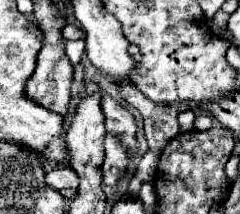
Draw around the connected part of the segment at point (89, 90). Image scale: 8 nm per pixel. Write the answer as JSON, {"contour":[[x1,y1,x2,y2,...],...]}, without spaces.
{"contour":[[87,80,85,82,85,94,89,96,89,94,95,94,95,92,101,94,101,110,105,114,107,132,117,134,117,138,121,138,121,144,125,144,129,152,135,152,135,148,137,148,137,138,135,138,137,126,135,126,131,112,125,110,119,100,109,96,99,84]]}

